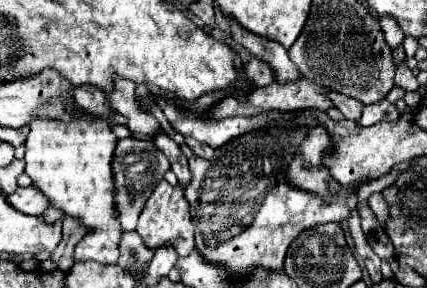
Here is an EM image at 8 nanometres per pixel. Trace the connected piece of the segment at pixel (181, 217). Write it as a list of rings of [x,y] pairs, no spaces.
[[[163,179],[163,183],[159,183],[159,187],[155,187],[151,199],[147,199],[147,207],[139,215],[137,233],[141,235],[143,243],[149,249],[159,249],[163,245],[169,245],[177,251],[179,257],[187,257],[195,247],[195,239],[193,239],[193,225],[191,225],[191,217],[189,217],[189,203],[183,195],[183,189],[173,187]]]

